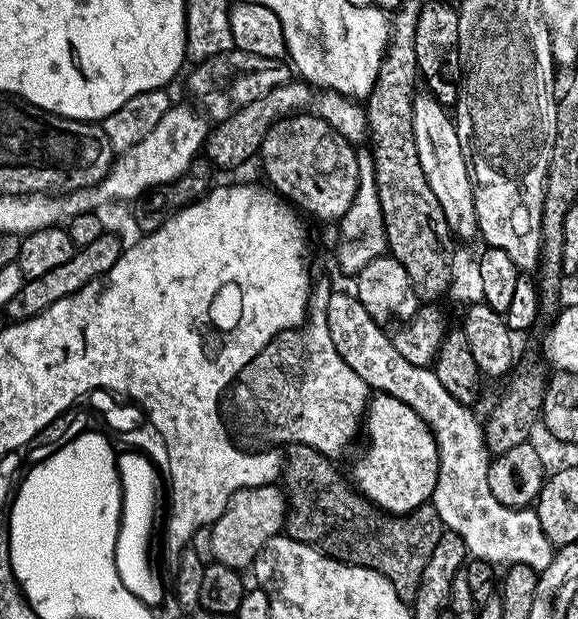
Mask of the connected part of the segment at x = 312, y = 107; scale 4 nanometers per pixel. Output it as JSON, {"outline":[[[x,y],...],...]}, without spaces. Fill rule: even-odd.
{"outline":[[[292,81],[285,85],[277,85],[277,89],[269,89],[265,97],[257,97],[257,101],[245,105],[229,118],[216,122],[207,133],[206,158],[210,159],[216,168],[239,167],[242,163],[256,158],[259,146],[265,141],[265,133],[269,133],[269,129],[277,120],[284,119],[286,115],[304,113],[321,117],[353,145],[368,142],[367,112],[362,102],[336,91],[316,89],[306,81]]]}

